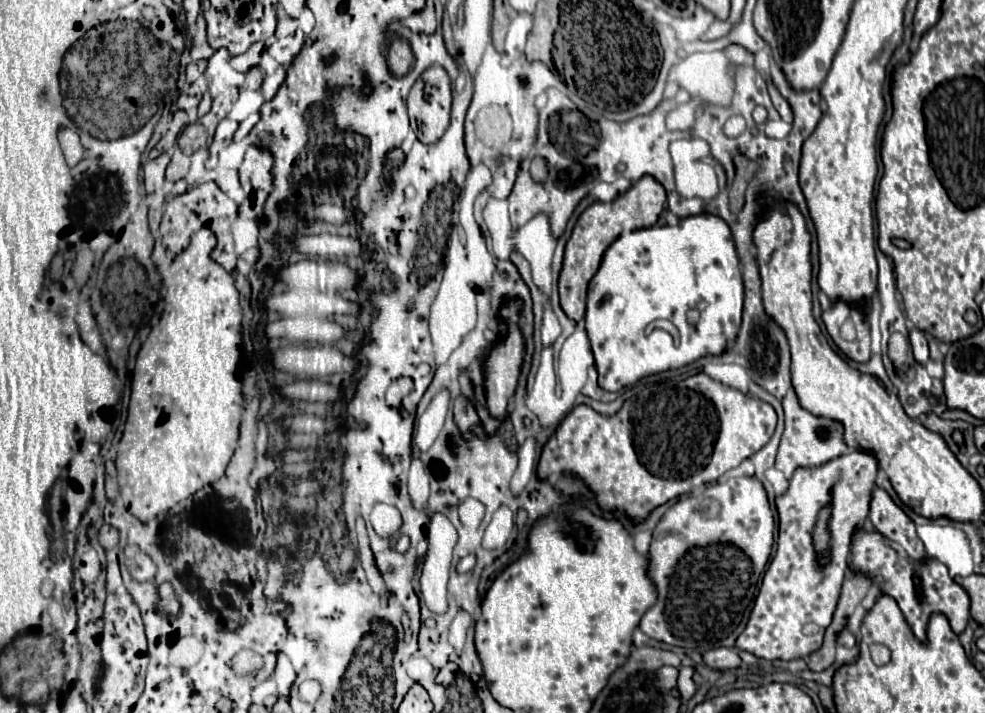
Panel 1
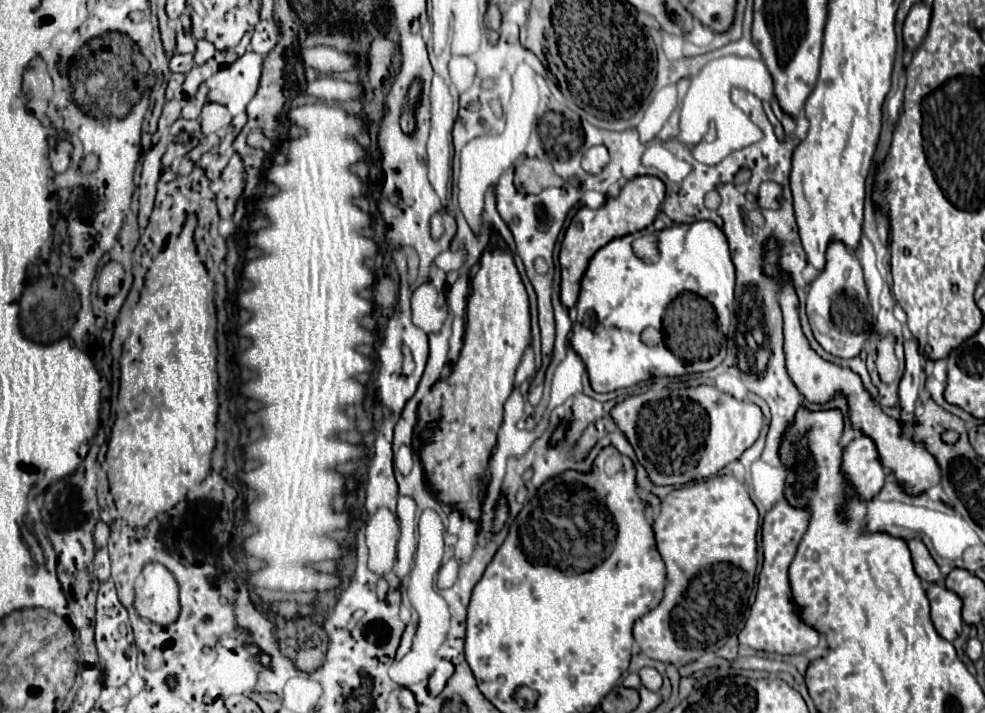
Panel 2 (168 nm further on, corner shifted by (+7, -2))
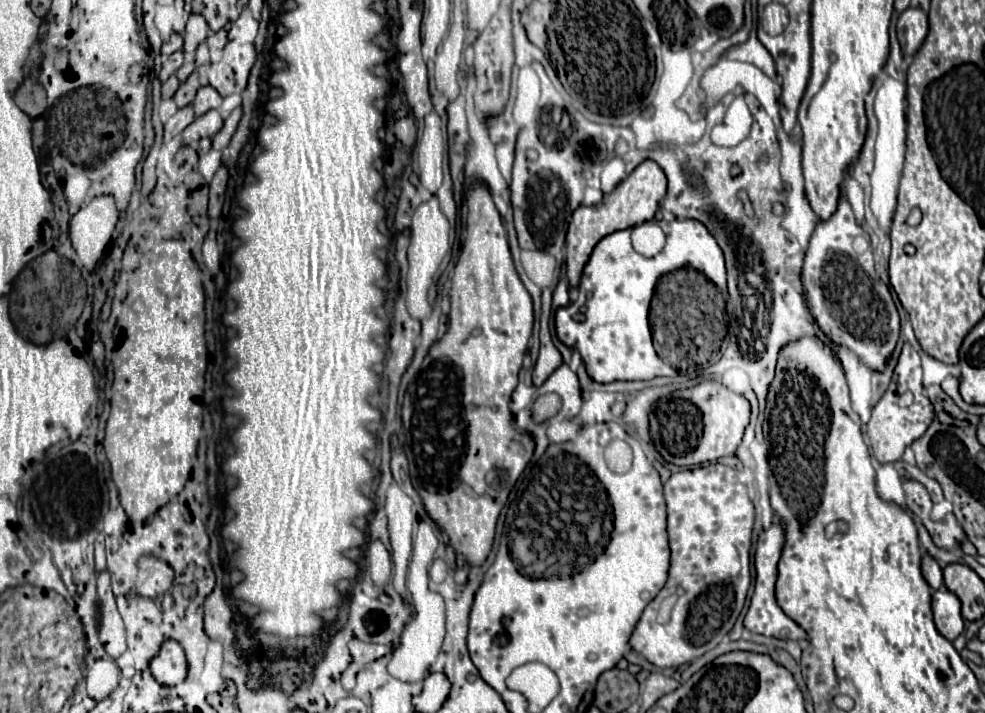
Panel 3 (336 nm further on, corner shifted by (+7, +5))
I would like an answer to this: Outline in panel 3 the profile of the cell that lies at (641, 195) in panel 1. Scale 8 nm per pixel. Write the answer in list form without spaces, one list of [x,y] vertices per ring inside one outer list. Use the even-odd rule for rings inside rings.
[[[648,159],[642,165],[638,165],[612,193],[606,193],[606,199],[602,203],[592,207],[578,207],[572,215],[568,235],[566,235],[566,269],[568,269],[566,275],[570,285],[578,287],[582,269],[600,239],[604,239],[614,231],[628,229],[644,221],[652,221],[664,195],[666,195],[666,175],[658,167],[658,163]]]

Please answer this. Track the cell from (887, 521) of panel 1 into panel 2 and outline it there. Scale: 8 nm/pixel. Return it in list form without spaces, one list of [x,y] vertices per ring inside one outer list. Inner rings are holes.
[[[908,540],[908,546],[910,546],[910,552],[912,552],[912,562],[914,562],[916,574],[924,582],[928,582],[928,584],[940,582],[942,580],[942,574],[938,570],[938,564],[930,556],[928,548],[924,546],[924,542],[920,542],[920,540]]]

